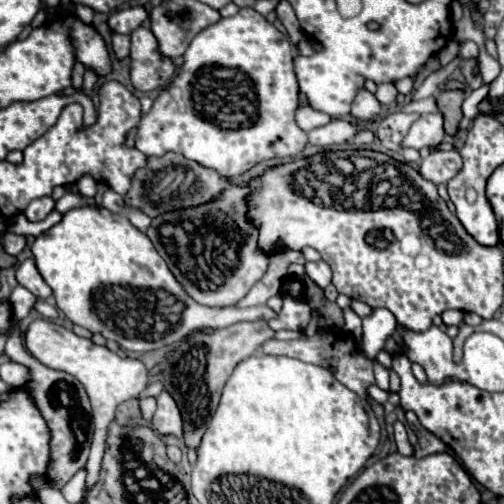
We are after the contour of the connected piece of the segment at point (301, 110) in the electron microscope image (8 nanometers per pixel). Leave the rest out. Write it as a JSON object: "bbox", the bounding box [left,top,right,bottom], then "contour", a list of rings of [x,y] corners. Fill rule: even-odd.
{"bbox":[296,95,330,131],"contour":[[[300,95],[298,101],[298,111],[296,111],[296,123],[302,131],[312,131],[314,127],[326,125],[330,121],[330,115],[324,115],[322,111],[312,111],[312,107],[308,107],[308,99],[304,99],[304,95]]]}

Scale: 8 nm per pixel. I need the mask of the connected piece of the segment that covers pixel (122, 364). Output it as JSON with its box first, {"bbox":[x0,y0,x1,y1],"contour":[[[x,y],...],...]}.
{"bbox":[24,319,148,489],"contour":[[[48,319],[32,321],[24,333],[24,343],[26,343],[26,349],[46,367],[74,375],[84,385],[84,389],[92,401],[92,417],[94,417],[96,431],[94,431],[94,439],[92,439],[90,457],[86,463],[86,469],[88,469],[86,489],[92,489],[100,479],[100,463],[104,457],[104,439],[108,435],[108,425],[114,419],[114,411],[120,403],[124,403],[132,397],[138,397],[146,389],[148,371],[138,359],[120,357],[118,353],[110,351],[108,347],[100,347],[100,345],[92,343],[90,339],[78,337],[74,331],[70,331],[62,325],[56,325],[54,321],[48,321]]]}

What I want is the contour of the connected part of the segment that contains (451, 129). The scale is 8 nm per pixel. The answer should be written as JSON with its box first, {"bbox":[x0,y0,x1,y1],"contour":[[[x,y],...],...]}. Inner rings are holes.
{"bbox":[436,91,464,137],"contour":[[[440,91],[436,95],[436,105],[440,109],[440,113],[444,115],[444,131],[454,137],[456,131],[458,131],[458,123],[462,119],[462,111],[460,111],[460,105],[462,105],[462,99],[464,99],[464,93],[462,91]]]}

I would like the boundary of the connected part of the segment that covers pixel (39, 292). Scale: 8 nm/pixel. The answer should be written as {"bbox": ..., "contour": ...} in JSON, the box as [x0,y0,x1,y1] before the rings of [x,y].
{"bbox":[16,259,52,299],"contour":[[[26,259],[16,267],[16,281],[26,287],[28,291],[32,291],[38,299],[46,299],[52,295],[52,289],[44,283],[44,279],[40,277],[34,259]]]}

